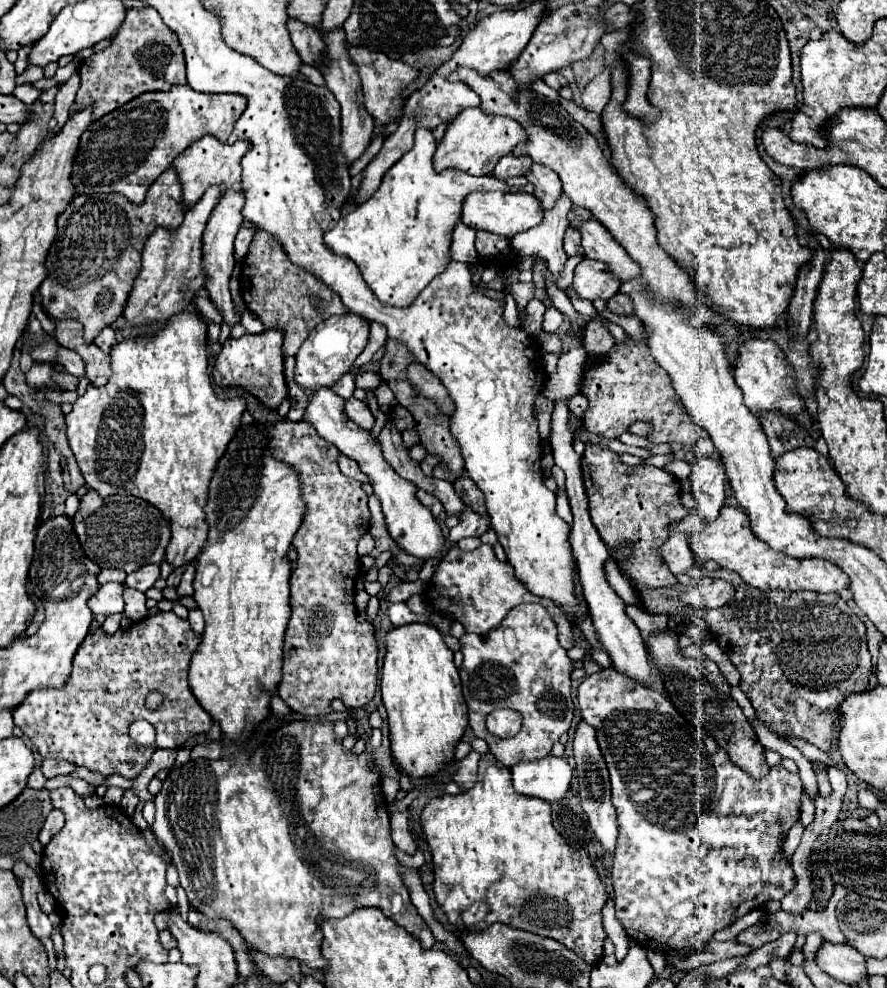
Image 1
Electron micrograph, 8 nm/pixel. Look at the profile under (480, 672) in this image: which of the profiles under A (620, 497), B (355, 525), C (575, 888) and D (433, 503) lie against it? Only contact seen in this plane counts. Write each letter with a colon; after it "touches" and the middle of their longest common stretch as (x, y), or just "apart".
A: apart
B: apart
C: touches (498, 761)
D: apart

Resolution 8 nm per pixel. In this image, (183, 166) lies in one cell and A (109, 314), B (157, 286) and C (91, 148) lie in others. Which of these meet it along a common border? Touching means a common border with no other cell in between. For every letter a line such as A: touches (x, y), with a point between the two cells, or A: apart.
A: touches (180, 188)
B: touches (203, 195)
C: touches (199, 140)

